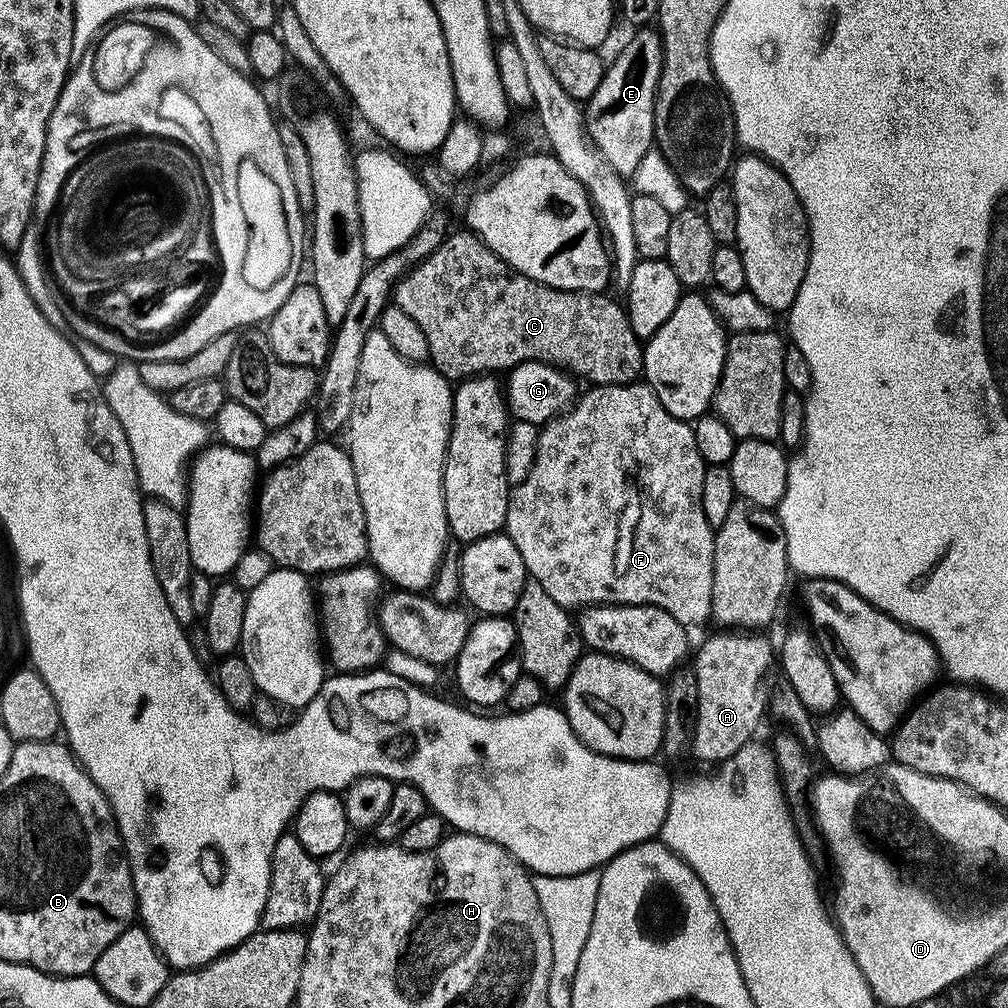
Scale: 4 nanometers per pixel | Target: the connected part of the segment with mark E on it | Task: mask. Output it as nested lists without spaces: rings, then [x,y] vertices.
[[[640,30],[636,36],[636,41],[632,44],[629,52],[624,52],[617,58],[616,64],[607,65],[602,82],[598,90],[589,100],[586,101],[586,129],[587,136],[592,141],[592,145],[605,156],[606,162],[610,164],[614,171],[623,178],[635,177],[638,170],[638,162],[646,158],[646,154],[654,148],[654,106],[656,105],[656,87],[660,77],[660,64],[663,61],[664,49],[662,40],[655,31]]]

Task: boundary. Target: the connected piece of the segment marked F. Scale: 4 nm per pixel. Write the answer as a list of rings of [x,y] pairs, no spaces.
[[[647,383],[601,384],[587,389],[589,392],[579,397],[576,403],[562,416],[555,416],[549,424],[539,429],[537,450],[533,466],[525,480],[511,489],[508,497],[508,513],[504,528],[506,535],[518,546],[522,562],[528,568],[531,579],[543,586],[546,594],[554,598],[563,608],[580,610],[593,604],[653,604],[666,610],[685,626],[709,623],[712,615],[712,595],[714,594],[714,542],[716,533],[702,514],[702,478],[705,463],[698,454],[698,442],[694,442],[692,424],[674,418],[658,402],[654,390]]]

